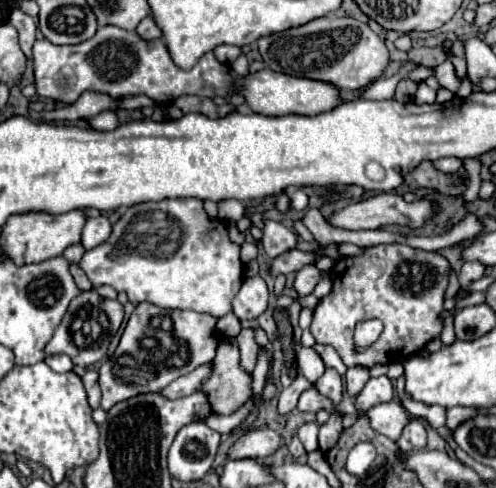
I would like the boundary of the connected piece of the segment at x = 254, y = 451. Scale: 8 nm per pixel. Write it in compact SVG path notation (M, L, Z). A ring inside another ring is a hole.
M261 428L253 430L245 436L241 436L229 450L229 458L269 458L279 446L283 444L283 438L271 430L271 428Z

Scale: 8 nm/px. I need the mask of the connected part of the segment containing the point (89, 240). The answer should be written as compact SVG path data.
M105 216L87 218L87 224L85 224L85 228L83 228L83 240L81 240L81 244L83 244L87 250L103 244L103 242L111 236L111 228L113 228L113 226L111 226L109 218L105 218Z

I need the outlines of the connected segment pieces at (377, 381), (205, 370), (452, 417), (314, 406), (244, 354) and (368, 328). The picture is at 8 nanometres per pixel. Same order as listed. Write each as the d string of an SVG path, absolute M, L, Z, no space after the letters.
M379 376L379 378L371 378L365 388L359 392L357 400L355 400L355 408L367 412L369 408L381 404L381 402L391 402L393 398L393 384L387 376Z
M213 362L203 364L199 368L195 368L191 374L185 374L183 378L177 378L175 382L171 382L171 386L163 388L161 394L167 394L167 398L183 398L193 394L195 390L199 390L213 374Z
M459 406L449 408L447 410L447 426L451 430L455 430L455 426L459 426L459 422L465 422L467 418L473 418L475 414L479 414L475 408L459 408Z
M313 384L311 388L307 388L301 396L299 396L299 402L297 402L297 410L301 412L319 412L321 408L327 408L329 412L333 412L333 404L329 398L325 398L317 386Z
M253 330L239 332L239 348L241 348L241 370L245 370L247 374L253 374L253 368L261 352L261 346L257 344Z
M379 320L361 322L355 328L355 342L375 342L379 338L381 330L383 330L383 324Z

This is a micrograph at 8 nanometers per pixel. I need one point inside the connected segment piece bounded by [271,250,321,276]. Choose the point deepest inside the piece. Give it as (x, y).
(294, 260)

